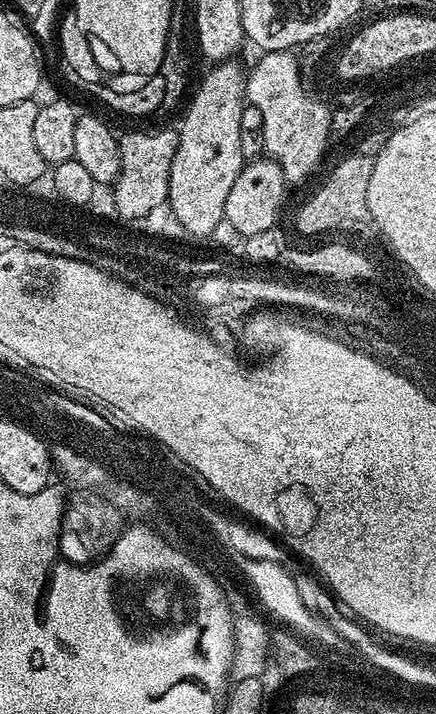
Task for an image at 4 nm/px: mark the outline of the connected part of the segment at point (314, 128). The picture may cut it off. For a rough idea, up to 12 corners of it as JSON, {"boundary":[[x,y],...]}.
{"boundary":[[266,52],[246,76],[264,152],[296,179],[320,156],[328,115],[304,99],[301,61]]}

